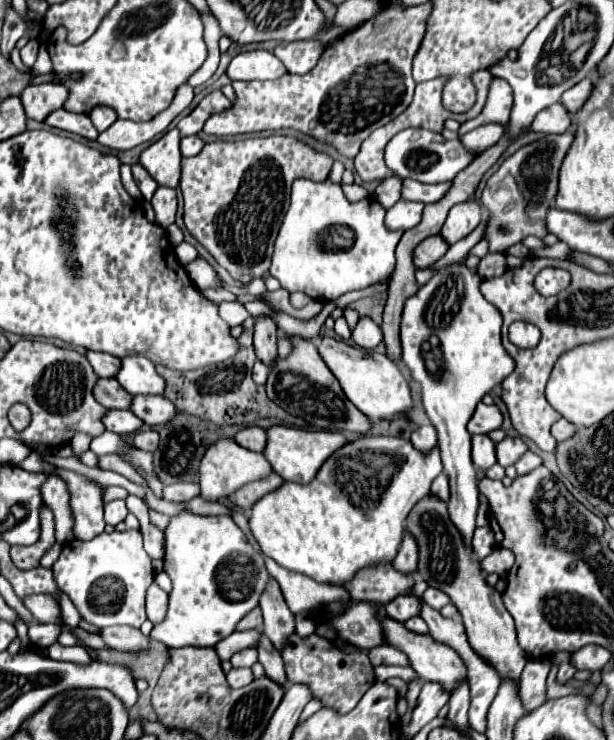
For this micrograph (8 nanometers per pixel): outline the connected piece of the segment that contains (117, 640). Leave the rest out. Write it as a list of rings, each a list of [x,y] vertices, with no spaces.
[[[108,626],[108,628],[100,628],[98,634],[106,642],[106,646],[118,650],[142,650],[148,644],[148,638],[138,628],[130,628],[130,626]]]

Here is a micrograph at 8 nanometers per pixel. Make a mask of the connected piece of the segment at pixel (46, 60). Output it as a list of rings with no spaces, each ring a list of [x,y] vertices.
[[[40,44],[40,54],[38,54],[38,60],[36,60],[36,64],[32,66],[32,70],[34,70],[32,76],[52,72],[52,58],[50,58],[50,54],[48,54],[46,44]]]

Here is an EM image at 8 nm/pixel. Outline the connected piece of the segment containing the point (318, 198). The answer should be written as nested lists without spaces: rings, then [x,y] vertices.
[[[302,178],[292,184],[292,200],[274,244],[270,276],[274,276],[288,292],[304,292],[318,302],[328,302],[350,290],[362,290],[370,284],[386,280],[396,264],[394,250],[400,236],[402,232],[386,230],[384,208],[376,198],[364,198],[352,204],[342,194],[340,184],[332,184],[330,180],[310,182]]]

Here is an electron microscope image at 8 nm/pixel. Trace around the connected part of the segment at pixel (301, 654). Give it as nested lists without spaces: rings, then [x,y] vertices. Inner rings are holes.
[[[290,634],[282,648],[282,660],[290,684],[308,684],[314,698],[320,698],[324,706],[334,708],[340,714],[350,712],[374,684],[374,672],[366,652],[342,652],[318,634],[310,634],[304,638],[300,638],[298,634]]]

